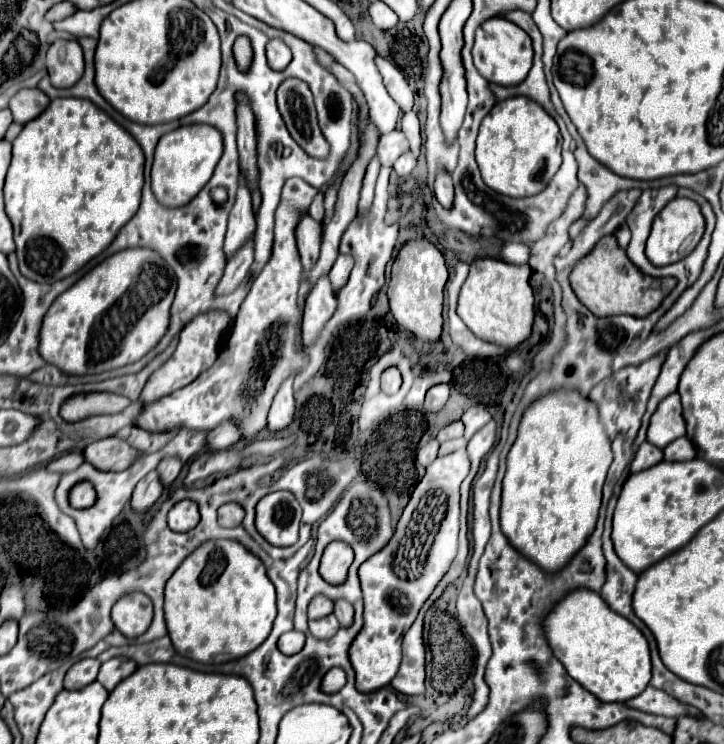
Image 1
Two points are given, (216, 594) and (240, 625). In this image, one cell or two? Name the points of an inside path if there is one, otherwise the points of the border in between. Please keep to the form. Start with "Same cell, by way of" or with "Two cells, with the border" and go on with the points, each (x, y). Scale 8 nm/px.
Same cell, by way of (229, 610)

